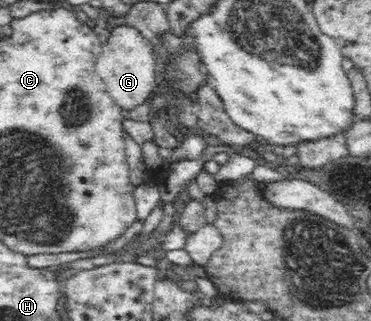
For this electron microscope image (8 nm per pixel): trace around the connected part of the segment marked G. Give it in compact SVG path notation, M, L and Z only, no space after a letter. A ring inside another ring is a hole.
M121 24L110 29L109 38L102 51L95 65L95 72L102 77L111 99L126 111L148 101L146 98L154 90L156 73L154 48L149 41L134 27Z

